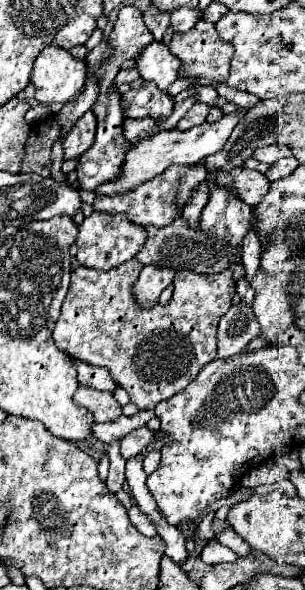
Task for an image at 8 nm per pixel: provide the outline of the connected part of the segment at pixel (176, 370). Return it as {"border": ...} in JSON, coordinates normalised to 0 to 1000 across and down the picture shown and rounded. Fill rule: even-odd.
{"border":[[[446,439],[361,459],[243,456],[170,571],[230,605],[308,622],[348,622],[459,693],[505,693],[525,680],[610,659],[656,625],[708,608],[715,544],[761,517],[774,476],[754,459],[715,466],[590,459],[551,517],[459,520],[439,503],[439,480],[459,459],[466,446]]]}

